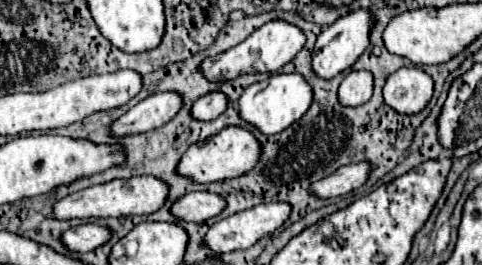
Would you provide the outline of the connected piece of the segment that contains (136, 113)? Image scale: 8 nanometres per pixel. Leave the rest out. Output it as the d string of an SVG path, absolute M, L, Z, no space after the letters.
M154 93L128 109L110 125L112 137L128 137L146 133L168 123L182 107L182 99L176 93Z

